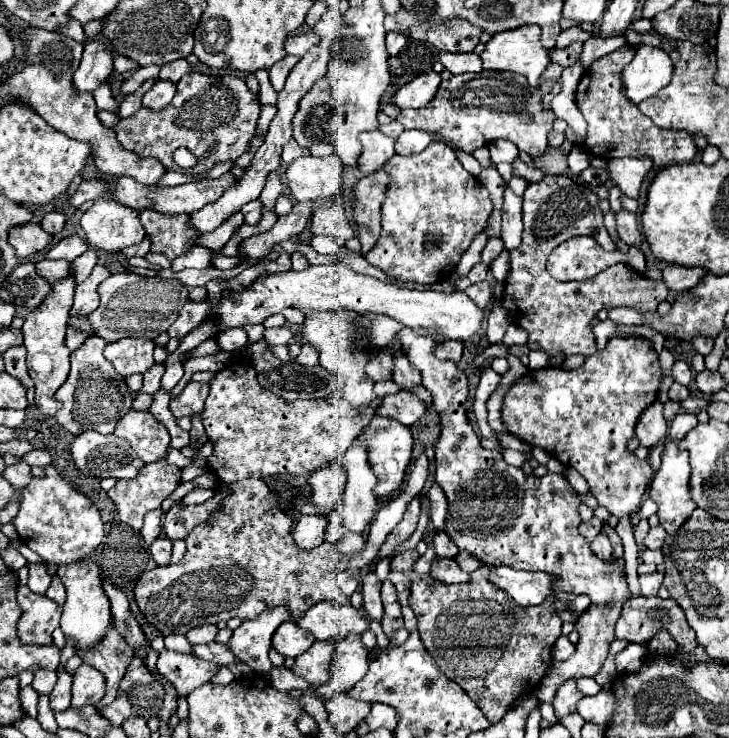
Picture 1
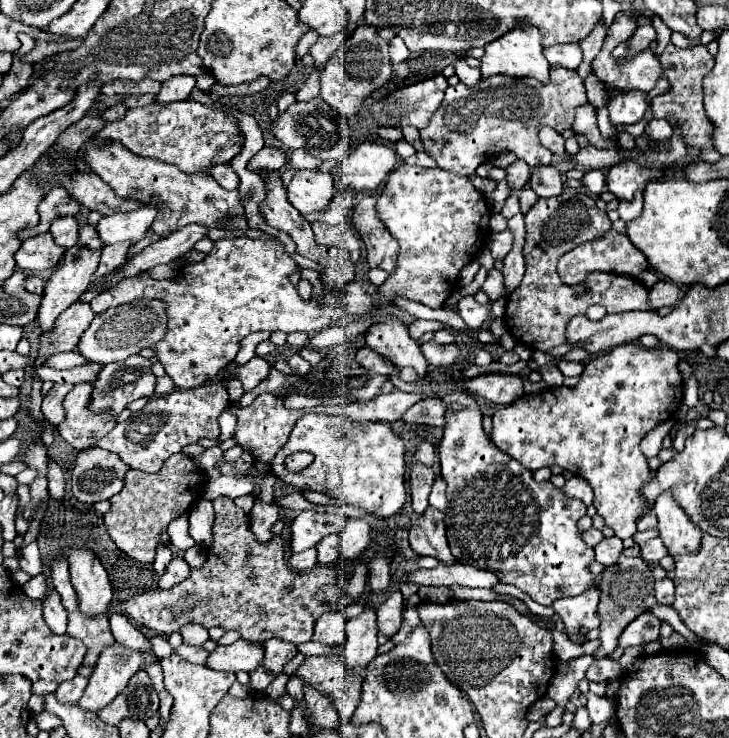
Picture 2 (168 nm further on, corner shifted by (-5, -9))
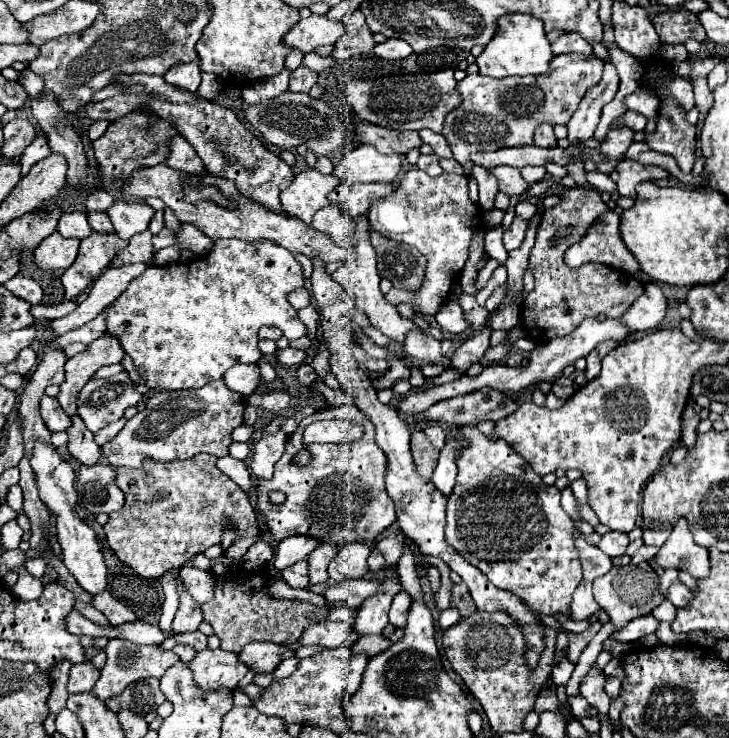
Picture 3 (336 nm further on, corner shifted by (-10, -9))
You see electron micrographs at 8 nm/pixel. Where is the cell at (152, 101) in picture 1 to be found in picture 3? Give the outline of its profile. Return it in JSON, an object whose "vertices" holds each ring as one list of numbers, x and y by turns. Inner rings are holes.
{"vertices":[[198,59,192,63,180,63,176,67,172,67,166,75,164,81,182,89,182,91,190,91,196,93,198,85,200,85,200,67,198,67]]}

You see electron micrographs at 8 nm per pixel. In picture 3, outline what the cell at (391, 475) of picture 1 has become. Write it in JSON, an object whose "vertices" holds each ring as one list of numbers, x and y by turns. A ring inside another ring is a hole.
{"vertices":[[352,403,340,407,326,407,302,419,294,435,290,435,286,441,286,451,274,467,274,479,256,481,258,507,266,515,268,529,278,541,282,541,288,535,312,535,322,543,336,543,340,547,348,545,350,541,368,543,396,521,396,507,394,501,388,497,384,485,388,461,384,451,376,445,374,435,376,431,370,419,366,419],[332,415,338,415,338,419,358,419,358,423,362,423,364,427,364,437,360,441,340,445,306,445,302,441,306,425,310,425,312,421,332,419],[302,447,306,447,312,453,312,463,308,467,292,465,292,455,296,455],[272,491,282,491,286,495,286,501,280,507,270,507,268,495]]}

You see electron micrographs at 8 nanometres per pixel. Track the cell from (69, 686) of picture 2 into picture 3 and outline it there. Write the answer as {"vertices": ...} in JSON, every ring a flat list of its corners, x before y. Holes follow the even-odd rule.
{"vertices":[[90,661,72,665,66,689,68,689,68,693,88,693,94,687,94,683,98,681,98,677,100,677,100,671]]}

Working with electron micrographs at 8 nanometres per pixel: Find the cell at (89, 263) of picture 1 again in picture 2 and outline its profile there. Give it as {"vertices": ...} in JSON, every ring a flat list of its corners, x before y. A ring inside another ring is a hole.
{"vertices":[[117,243,117,245,105,245,103,253,101,253,101,263,99,269,95,271,97,277,103,277,111,271,115,271,117,267,121,267,129,255,129,247,131,243]]}

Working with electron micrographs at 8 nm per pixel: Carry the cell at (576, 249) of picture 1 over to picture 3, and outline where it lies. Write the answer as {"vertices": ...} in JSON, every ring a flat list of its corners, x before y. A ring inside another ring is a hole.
{"vertices":[[612,211,604,213,598,219,598,223,594,223,588,229,586,237,566,251,564,261,570,269,578,269,584,263,596,261,626,273,640,271,638,261,634,259,634,255,628,251,628,247,622,241,620,217]]}

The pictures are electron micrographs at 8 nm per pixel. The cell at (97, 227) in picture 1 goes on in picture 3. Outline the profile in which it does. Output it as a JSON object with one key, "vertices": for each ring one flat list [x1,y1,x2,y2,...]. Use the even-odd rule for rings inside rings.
{"vertices":[[116,201,108,209,108,217,116,229,116,235,120,239,130,239,142,231,148,229,148,223,154,215,154,209,146,203,134,203,134,201]]}

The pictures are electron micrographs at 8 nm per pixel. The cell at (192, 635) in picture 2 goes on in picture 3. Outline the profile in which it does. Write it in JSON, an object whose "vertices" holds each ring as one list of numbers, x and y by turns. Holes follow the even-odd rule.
{"vertices":[[178,583,178,593,180,593,180,607,176,611,172,629,176,633,190,633,190,631,198,631,200,623,204,621,200,605,182,589,182,583]]}

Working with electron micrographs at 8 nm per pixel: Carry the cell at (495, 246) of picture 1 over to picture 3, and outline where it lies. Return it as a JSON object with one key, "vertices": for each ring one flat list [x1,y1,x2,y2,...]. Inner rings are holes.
{"vertices":[[514,217,512,225,504,231,504,247,506,247,506,251,514,251,514,249,518,249,522,245,526,227,528,227,528,221,526,219]]}

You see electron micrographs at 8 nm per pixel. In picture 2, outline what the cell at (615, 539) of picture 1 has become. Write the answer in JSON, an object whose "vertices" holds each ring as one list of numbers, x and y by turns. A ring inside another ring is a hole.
{"vertices":[[621,555,617,559,615,565,605,567,605,571,601,573,601,581,599,581,599,591,601,591,601,601,599,601,599,619,601,619,601,633,599,633,599,641,601,647,595,653,595,659,607,659,609,653,615,651,617,647,617,639,623,633,623,629,641,613,651,611,657,601,655,601,655,593,653,593,653,575,649,565,641,559,641,557,625,557]]}

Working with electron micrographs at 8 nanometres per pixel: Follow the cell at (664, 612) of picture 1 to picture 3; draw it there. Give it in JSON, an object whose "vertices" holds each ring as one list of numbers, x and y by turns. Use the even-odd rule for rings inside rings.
{"vertices":[[644,615,644,617,638,617,638,619,632,619,624,629,620,629,616,635,612,635,614,639,618,641,626,641,626,643,632,643,632,641,638,641,646,635,652,635,656,633,658,629,658,619,654,615]]}

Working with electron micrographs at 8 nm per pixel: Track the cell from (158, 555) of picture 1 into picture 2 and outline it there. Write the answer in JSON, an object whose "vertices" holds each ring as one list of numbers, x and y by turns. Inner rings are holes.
{"vertices":[[173,559,169,563,169,567,167,567,167,571,163,573,163,577,159,579,159,587,161,589,175,587,177,583,181,583,181,581,185,581,189,577,189,571,191,571,191,567,183,559]]}

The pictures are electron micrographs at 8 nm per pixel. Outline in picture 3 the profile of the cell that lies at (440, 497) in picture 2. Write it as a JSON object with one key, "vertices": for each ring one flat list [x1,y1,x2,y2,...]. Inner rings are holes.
{"vertices":[[454,439,444,445,438,457,438,465,434,469,434,477,432,477,432,483,436,485,436,489,446,497,452,493,454,483,456,483,456,463,454,463,456,447,458,443]]}

